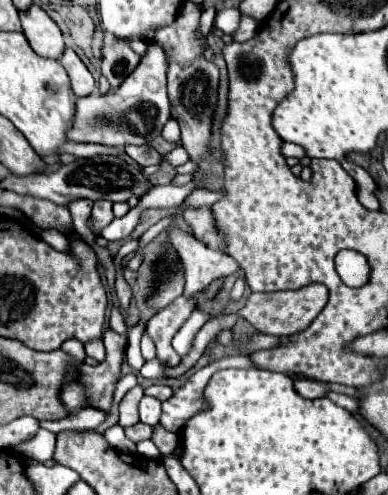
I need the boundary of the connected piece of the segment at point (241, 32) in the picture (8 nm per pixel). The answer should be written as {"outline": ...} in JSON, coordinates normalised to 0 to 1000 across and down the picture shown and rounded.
{"outline":[[[624,30],[624,46],[619,46],[619,59],[613,59],[613,67],[603,71],[603,79],[608,79],[608,83],[634,83],[634,79],[644,79],[660,63],[665,63],[665,46],[660,46],[649,34]]]}

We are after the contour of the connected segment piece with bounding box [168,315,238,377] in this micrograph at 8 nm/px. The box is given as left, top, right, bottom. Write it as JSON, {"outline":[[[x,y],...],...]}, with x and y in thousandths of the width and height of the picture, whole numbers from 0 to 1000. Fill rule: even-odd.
{"outline":[[[582,636],[582,640],[557,640],[557,644],[536,648],[536,653],[510,669],[490,713],[469,725],[469,733],[464,733],[459,741],[448,741],[443,749],[433,749],[433,758],[438,758],[438,762],[454,762],[454,758],[479,754],[479,745],[490,745],[490,741],[515,725],[515,717],[521,717],[521,709],[531,705],[531,697],[536,697],[567,669],[598,665],[603,653],[608,653],[608,644],[613,644],[613,636]]]}

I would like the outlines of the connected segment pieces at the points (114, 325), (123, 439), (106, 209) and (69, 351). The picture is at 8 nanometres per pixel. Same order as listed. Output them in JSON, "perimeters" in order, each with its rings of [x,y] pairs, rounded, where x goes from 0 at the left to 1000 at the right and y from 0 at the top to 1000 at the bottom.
{"perimeters":[[[[291,618],[286,626],[281,659],[286,665],[294,665],[294,669],[299,669],[302,673],[309,673],[314,677],[327,675],[327,663],[322,655],[317,653],[317,640],[307,624],[299,622],[296,618]]],[[[309,859],[278,863],[278,867],[268,871],[268,883],[273,883],[273,891],[278,891],[289,903],[309,907],[314,915],[345,915],[345,911],[351,911],[351,899],[320,879],[320,867],[309,867]]],[[[247,406],[242,418],[237,418],[237,459],[242,459],[242,471],[258,471],[289,442],[294,442],[289,410]]],[[[175,685],[175,689],[165,689],[160,693],[160,701],[155,701],[186,729],[201,729],[201,733],[216,733],[216,725],[222,725],[222,713],[216,713],[216,693],[206,693],[201,685]]]]}

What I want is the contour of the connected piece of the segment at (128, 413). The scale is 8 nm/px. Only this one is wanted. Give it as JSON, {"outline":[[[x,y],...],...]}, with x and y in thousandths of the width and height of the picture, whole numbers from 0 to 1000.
{"outline":[[[361,778],[340,782],[309,810],[304,826],[309,826],[309,859],[314,863],[330,863],[330,859],[345,859],[356,855],[356,814],[361,806],[371,802],[371,786]]]}

